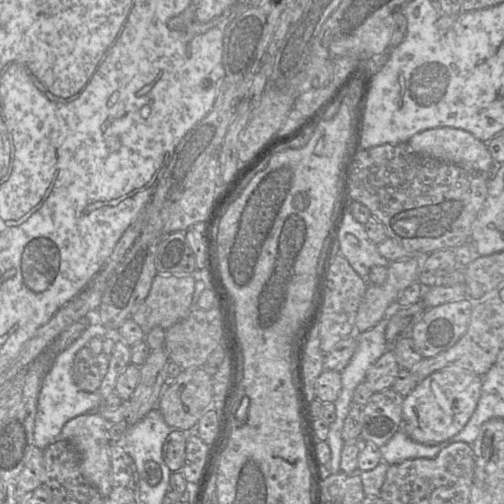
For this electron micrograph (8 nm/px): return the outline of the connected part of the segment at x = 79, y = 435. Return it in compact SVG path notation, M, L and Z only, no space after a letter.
M97 411L89 412L66 422L60 433L60 439L70 442L78 451L83 476L98 490L103 499L110 494L112 489L109 435L109 429L112 424L108 423Z

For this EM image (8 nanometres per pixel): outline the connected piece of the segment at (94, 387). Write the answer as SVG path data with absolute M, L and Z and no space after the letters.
M88 346L82 347L75 355L73 379L77 387L85 392L97 392L100 388L102 381L97 355Z

